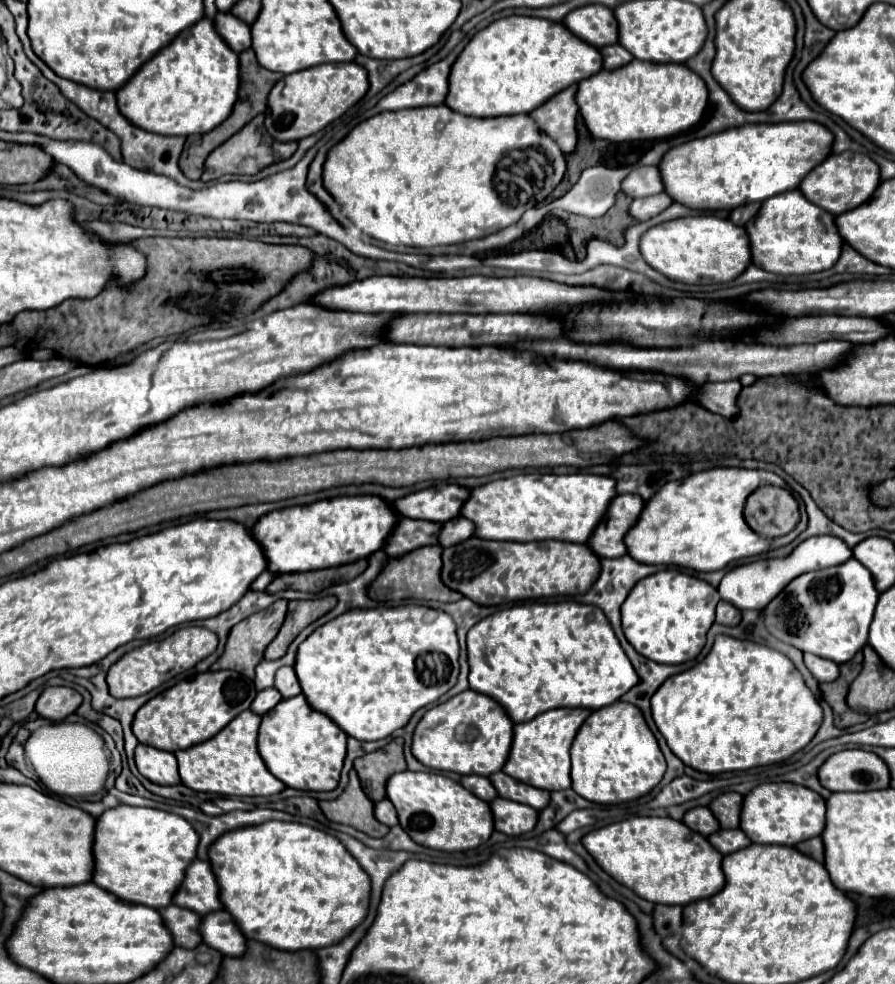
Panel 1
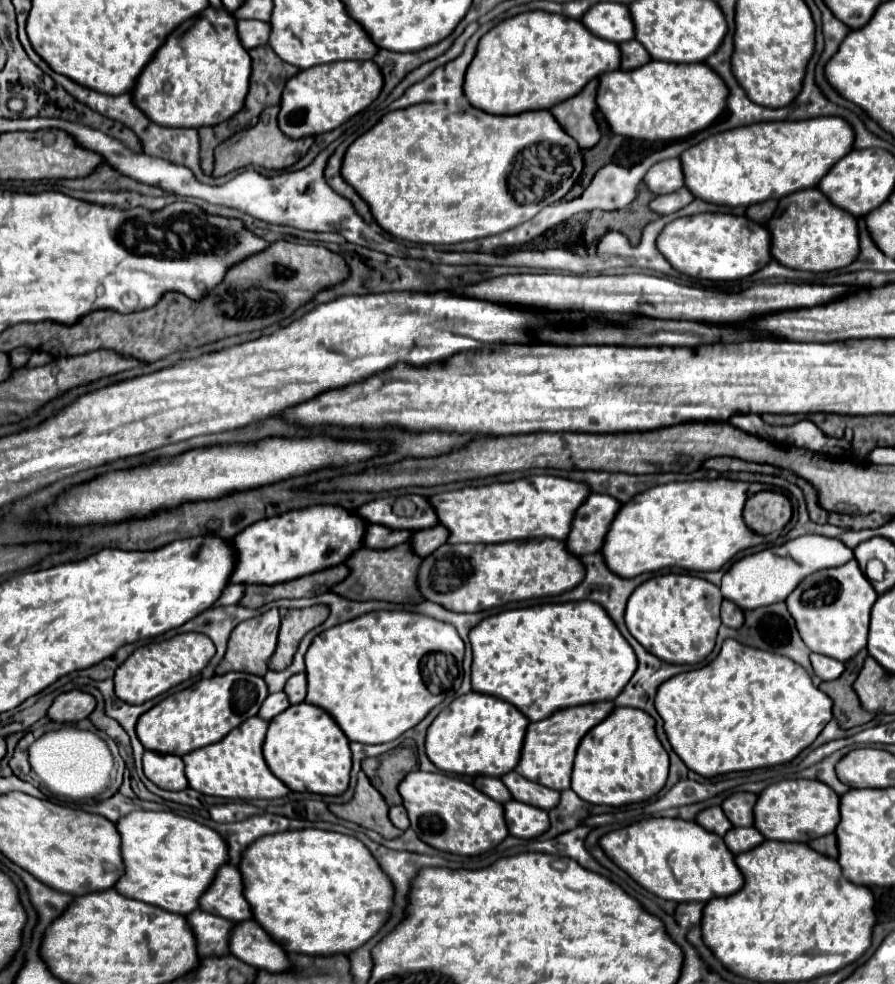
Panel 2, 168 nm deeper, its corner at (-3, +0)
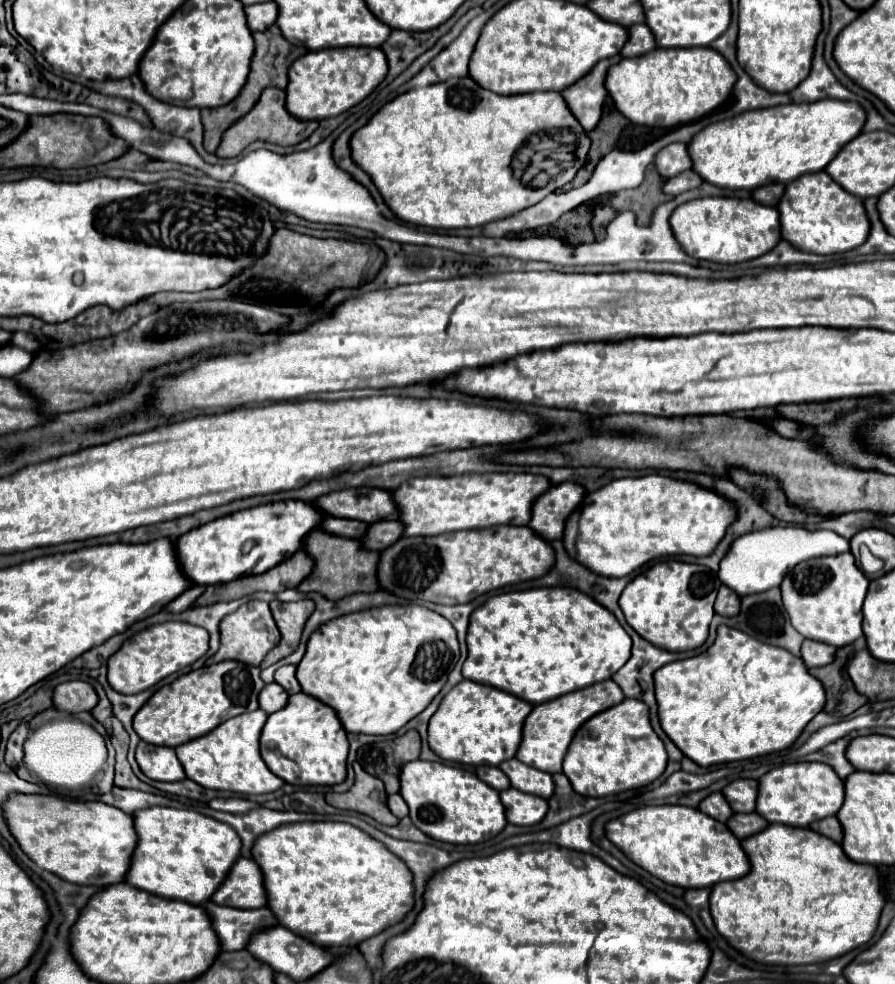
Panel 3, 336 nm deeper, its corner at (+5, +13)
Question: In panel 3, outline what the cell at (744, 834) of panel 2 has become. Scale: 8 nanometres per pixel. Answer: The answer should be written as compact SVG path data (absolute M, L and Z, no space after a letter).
M752 812L752 814L732 814L730 820L726 822L726 826L730 828L730 832L736 838L742 840L742 838L748 838L748 836L764 830L768 826L768 822L760 814Z

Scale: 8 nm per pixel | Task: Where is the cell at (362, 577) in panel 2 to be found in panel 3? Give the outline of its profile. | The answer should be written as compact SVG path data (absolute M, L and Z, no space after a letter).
M312 532L312 540L308 540L308 554L314 556L316 568L312 576L308 576L298 590L302 592L320 592L330 600L340 600L348 594L356 592L376 592L380 590L378 582L378 564L380 552L364 548L364 544L356 538L342 538L330 532Z

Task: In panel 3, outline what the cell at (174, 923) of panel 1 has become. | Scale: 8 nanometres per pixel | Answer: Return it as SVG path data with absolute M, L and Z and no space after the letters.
M204 902L202 908L212 920L212 928L218 934L222 950L242 950L254 930L276 926L274 914L264 906L256 910L240 910L230 906L218 906L214 902Z

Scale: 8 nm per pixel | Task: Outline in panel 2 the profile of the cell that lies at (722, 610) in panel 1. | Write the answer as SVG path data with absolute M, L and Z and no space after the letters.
M728 599L722 603L720 617L722 617L722 623L724 623L726 627L738 629L738 627L742 627L742 623L744 623L744 611L742 611L738 605L734 605L732 601L728 601Z

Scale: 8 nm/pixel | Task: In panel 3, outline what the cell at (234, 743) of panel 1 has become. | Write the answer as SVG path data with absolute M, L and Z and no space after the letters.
M258 708L254 712L240 714L222 722L216 730L200 738L180 744L176 748L176 754L180 764L184 766L186 776L204 788L228 790L238 794L268 794L278 790L284 784L284 780L268 770L258 750L258 738L266 718L268 714Z

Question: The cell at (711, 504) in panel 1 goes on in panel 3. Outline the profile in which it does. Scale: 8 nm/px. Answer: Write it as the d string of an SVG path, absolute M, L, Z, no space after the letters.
M648 474L642 478L622 478L606 484L596 492L586 494L582 506L568 518L564 546L568 548L568 552L572 552L572 556L576 556L576 560L580 560L592 572L608 578L620 578L628 576L642 564L662 556L710 556L716 544L724 538L728 526L738 518L736 508L738 504L730 502L726 496L720 496L718 492L688 480L676 480L660 474Z

